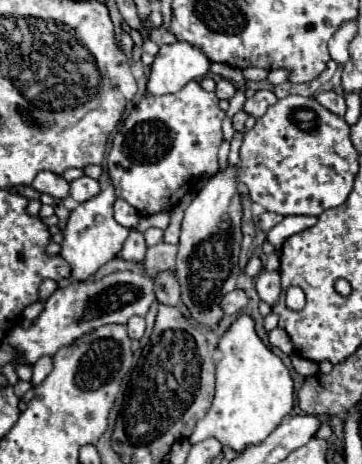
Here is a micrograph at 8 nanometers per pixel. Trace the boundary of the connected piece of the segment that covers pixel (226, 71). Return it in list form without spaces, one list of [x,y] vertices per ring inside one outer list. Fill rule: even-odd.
[[[211,61],[210,72],[232,82],[236,82],[235,84],[238,85],[237,87],[240,89],[244,88],[247,82],[243,77],[242,70],[239,68],[234,68],[233,66],[228,66],[228,64]]]

